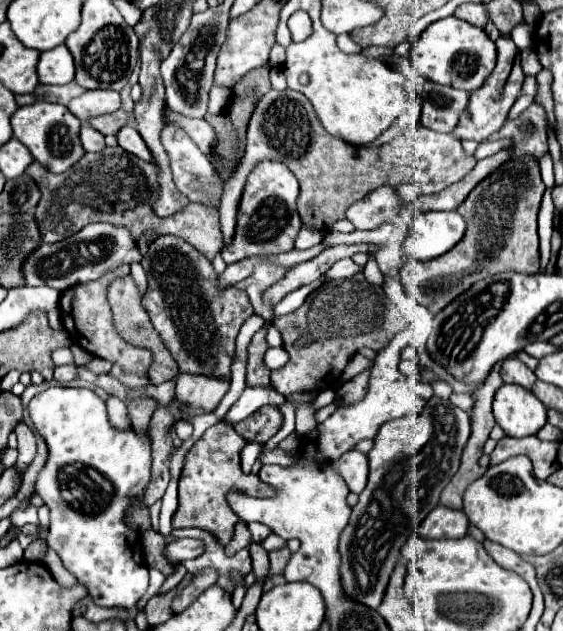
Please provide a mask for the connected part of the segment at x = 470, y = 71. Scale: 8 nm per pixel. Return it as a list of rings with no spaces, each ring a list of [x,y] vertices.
[[[445,17],[431,23],[411,45],[411,61],[427,81],[465,91],[473,91],[483,85],[495,67],[495,57],[495,43],[489,39],[489,35],[457,17]]]

